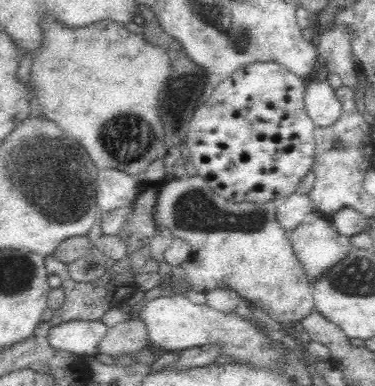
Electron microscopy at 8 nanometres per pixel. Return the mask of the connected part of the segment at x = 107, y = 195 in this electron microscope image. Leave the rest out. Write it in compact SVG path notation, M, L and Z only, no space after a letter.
M101 170L96 184L96 203L103 213L133 205L139 194L139 177L121 170Z

